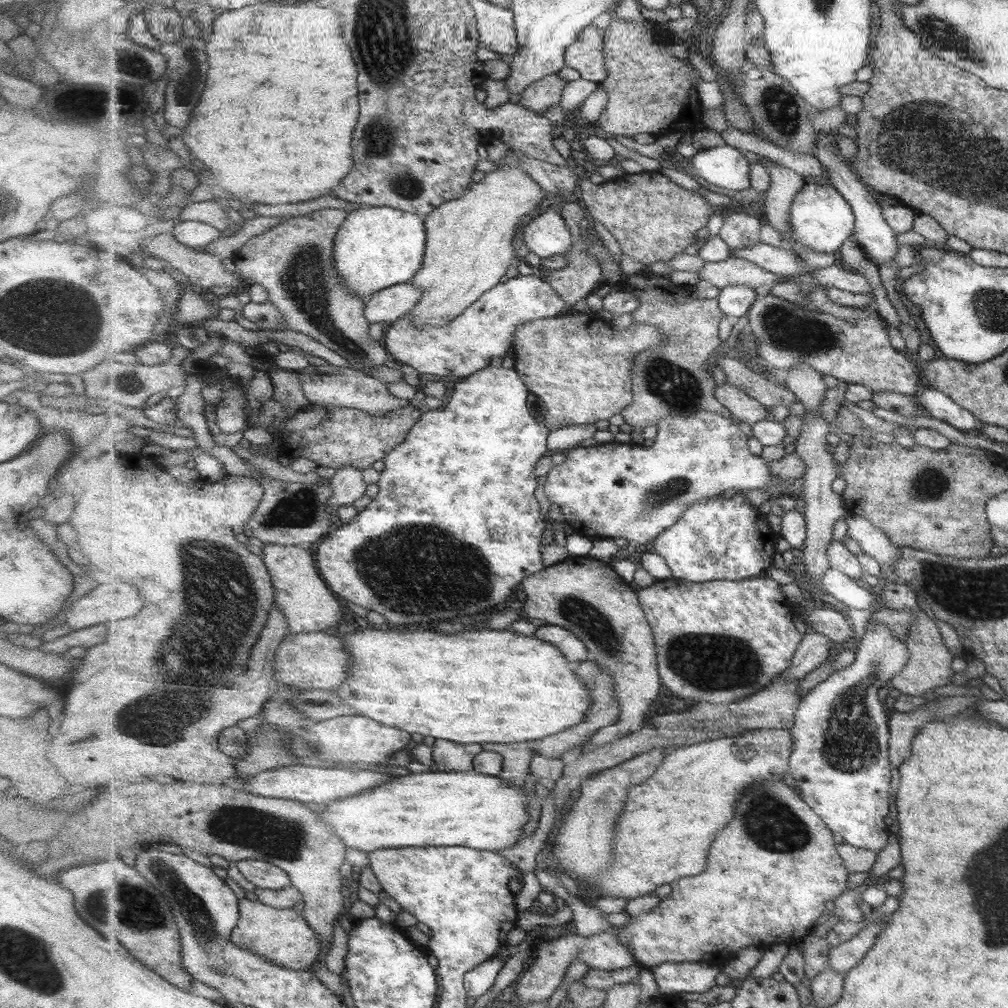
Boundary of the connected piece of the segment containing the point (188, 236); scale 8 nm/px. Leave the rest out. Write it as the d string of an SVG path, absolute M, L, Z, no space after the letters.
M196 220L181 221L172 230L175 239L187 247L200 250L221 237L221 232L212 224Z

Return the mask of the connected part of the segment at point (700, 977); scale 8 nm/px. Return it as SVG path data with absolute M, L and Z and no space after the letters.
M666 962L653 968L661 995L709 992L715 988L719 967L701 962Z

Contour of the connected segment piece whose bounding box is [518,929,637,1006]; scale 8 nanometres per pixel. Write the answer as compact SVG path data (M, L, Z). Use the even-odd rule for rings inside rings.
M613 930L588 937L580 935L567 935L556 941L546 941L536 948L535 960L522 976L518 983L518 995L521 997L520 1006L530 1002L541 1002L555 994L559 984L565 978L565 970L576 960L582 960L589 968L603 970L619 970L636 965L637 960L625 945L620 943L620 938Z

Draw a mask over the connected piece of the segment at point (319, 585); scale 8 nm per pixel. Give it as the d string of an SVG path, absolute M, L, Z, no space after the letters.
M264 543L262 559L270 569L274 582L275 603L289 623L290 634L324 632L343 622L343 606L315 566L307 546Z

